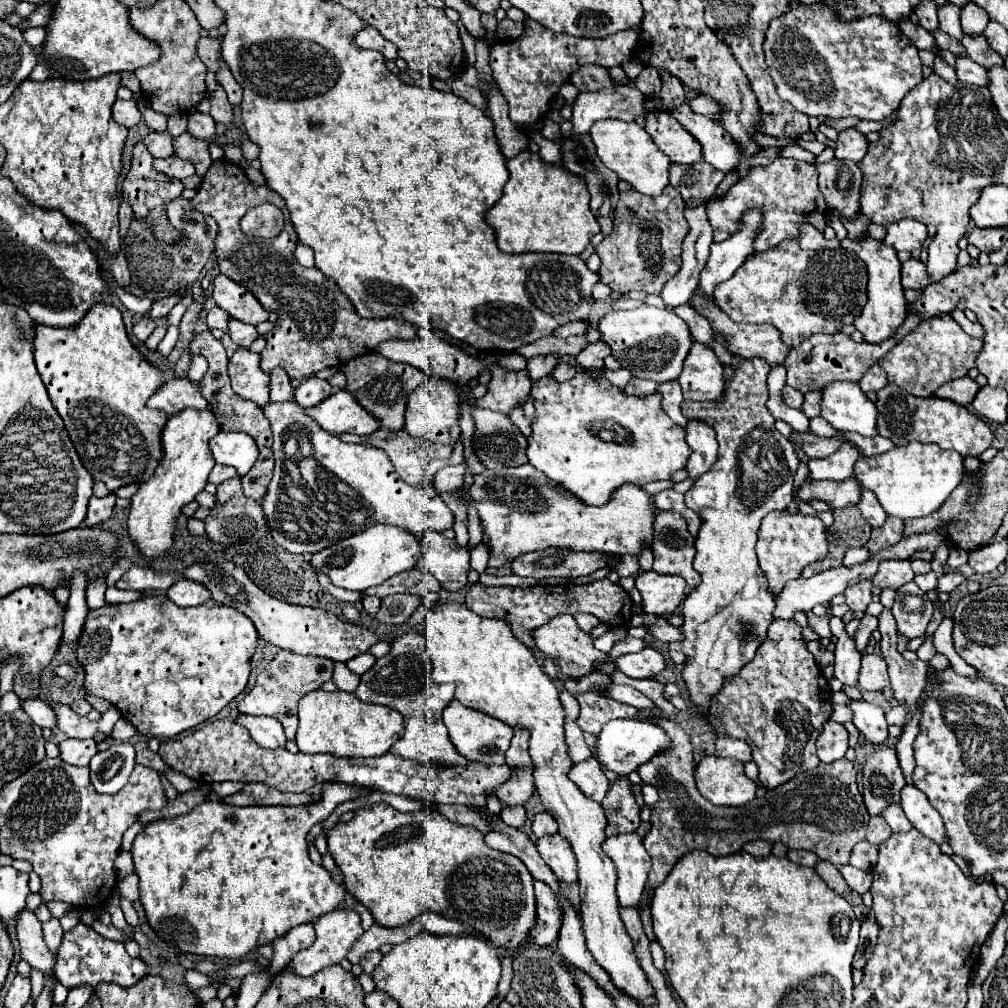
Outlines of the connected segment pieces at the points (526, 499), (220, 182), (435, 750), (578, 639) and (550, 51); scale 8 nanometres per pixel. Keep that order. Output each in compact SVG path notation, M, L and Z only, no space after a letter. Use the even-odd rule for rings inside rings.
M530 464L518 468L498 468L484 470L474 476L470 490L466 492L470 502L464 500L462 488L454 492L454 498L462 500L464 506L474 506L480 516L482 532L488 536L490 560L488 566L500 568L506 564L506 556L544 550L548 546L570 548L570 550L588 550L604 552L608 556L640 554L640 546L650 544L650 528L654 524L652 514L658 510L654 498L646 494L640 486L626 484L616 488L610 500L602 506L586 506L580 500L574 500L570 492L562 492L556 484L550 484L546 476L534 472Z
M226 158L216 160L204 174L192 204L196 212L212 216L218 224L214 248L218 270L252 292L264 310L278 314L274 328L266 334L266 348L260 352L260 368L264 372L282 366L292 380L306 380L318 370L338 366L340 362L344 364L366 352L376 352L378 344L386 340L418 338L416 328L402 318L368 320L358 316L352 302L334 280L326 278L318 268L300 266L294 258L298 236L290 224L290 214L284 200L276 192L252 184L244 170L234 162ZM260 202L276 204L284 214L286 226L276 238L254 238L240 230L240 220L246 210L258 206Z
M408 632L392 642L392 652L378 658L376 664L362 674L356 696L362 702L382 704L398 710L404 716L404 738L394 744L392 754L430 766L466 766L468 760L450 742L448 730L442 722L442 710L454 698L454 684L438 684L432 676L430 656L424 646L424 636Z
M560 614L560 616L552 618L548 624L534 630L534 640L536 640L536 646L560 666L562 674L566 674L570 678L582 678L590 672L596 672L598 666L608 662L608 658L610 658L608 654L604 654L592 646L592 638L576 626L576 620L570 614Z
M526 18L524 32L516 40L498 40L490 46L490 68L492 78L498 84L500 94L506 98L510 108L510 120L518 128L532 126L538 122L550 108L550 100L558 94L560 86L574 74L580 66L602 64L602 66L620 66L628 58L638 42L634 30L616 32L606 38L576 38L566 34L554 34L542 28L538 22Z

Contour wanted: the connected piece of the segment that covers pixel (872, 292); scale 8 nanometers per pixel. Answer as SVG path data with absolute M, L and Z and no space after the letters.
M844 238L840 244L844 248L854 250L866 262L866 268L868 268L868 300L862 308L862 316L856 318L854 322L856 330L862 332L864 342L868 344L880 344L884 340L890 340L908 316L906 298L900 284L900 260L894 248L886 248L880 240L874 240L874 238L858 240L858 244L854 244L854 240L850 238Z

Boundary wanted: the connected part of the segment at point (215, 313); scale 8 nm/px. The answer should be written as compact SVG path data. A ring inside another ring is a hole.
M214 306L212 310L208 310L208 314L206 314L204 322L206 322L206 326L208 326L210 330L214 330L214 328L220 328L220 330L224 330L224 332L226 332L228 318L230 318L230 316L226 316L226 312L222 312L222 308Z

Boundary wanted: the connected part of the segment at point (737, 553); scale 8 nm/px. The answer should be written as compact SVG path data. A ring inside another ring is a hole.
M746 358L734 368L732 378L726 382L724 400L682 402L682 414L686 418L700 418L702 422L712 426L720 446L714 470L706 472L706 476L700 476L694 482L694 486L684 494L686 508L694 510L702 520L696 536L696 558L694 558L694 568L700 572L702 582L684 600L682 610L684 624L680 628L684 640L670 644L670 650L680 650L686 654L682 680L688 688L692 706L698 710L702 718L708 716L710 700L722 690L724 682L736 676L740 668L754 658L758 644L766 640L768 626L772 624L774 596L770 596L768 592L766 576L758 566L754 546L758 542L758 528L762 518L774 510L786 510L788 504L792 502L792 486L798 468L798 456L790 440L784 438L774 428L776 418L766 408L768 400L766 378L770 370L772 368L764 358Z

